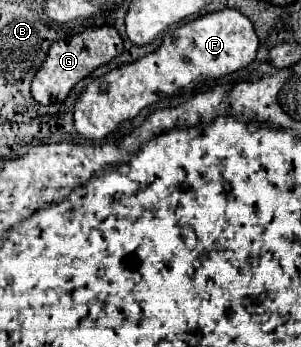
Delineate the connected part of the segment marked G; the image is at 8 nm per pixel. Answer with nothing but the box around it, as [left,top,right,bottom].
[30,26,122,104]

